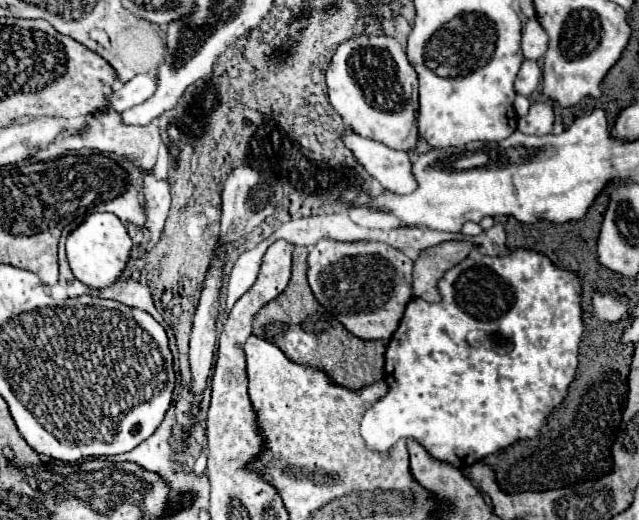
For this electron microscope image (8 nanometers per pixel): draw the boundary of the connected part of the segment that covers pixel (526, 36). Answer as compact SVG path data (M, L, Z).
M530 18L522 30L522 52L530 60L530 56L544 56L548 48L548 34L540 26L536 18Z

